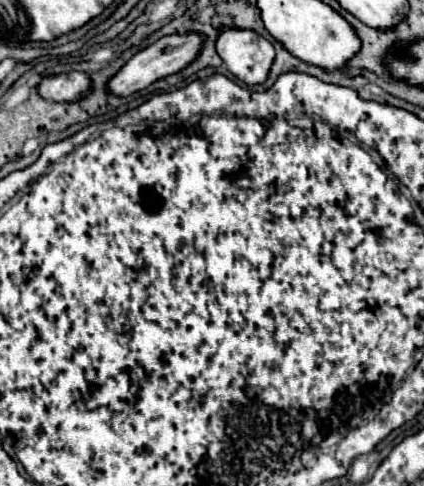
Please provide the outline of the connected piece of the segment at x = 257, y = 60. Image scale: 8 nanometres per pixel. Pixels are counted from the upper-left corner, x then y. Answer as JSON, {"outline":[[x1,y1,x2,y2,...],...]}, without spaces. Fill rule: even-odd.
{"outline":[[227,25,219,29,215,51,227,69,247,85,263,83,275,57,275,49,267,39,247,29,229,29]]}

